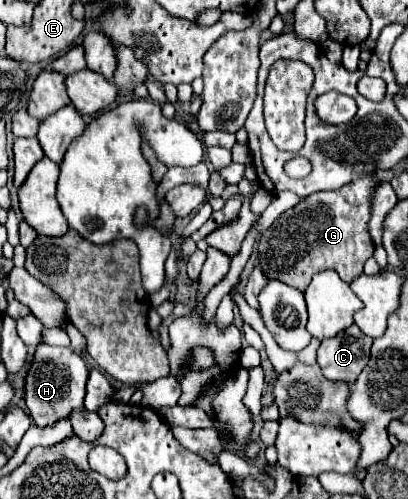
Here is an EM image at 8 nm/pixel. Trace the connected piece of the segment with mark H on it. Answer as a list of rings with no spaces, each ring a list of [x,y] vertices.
[[[39,345],[25,377],[25,405],[33,423],[39,427],[47,427],[57,423],[59,419],[69,419],[75,409],[83,409],[87,377],[89,369],[83,357],[73,349]]]

